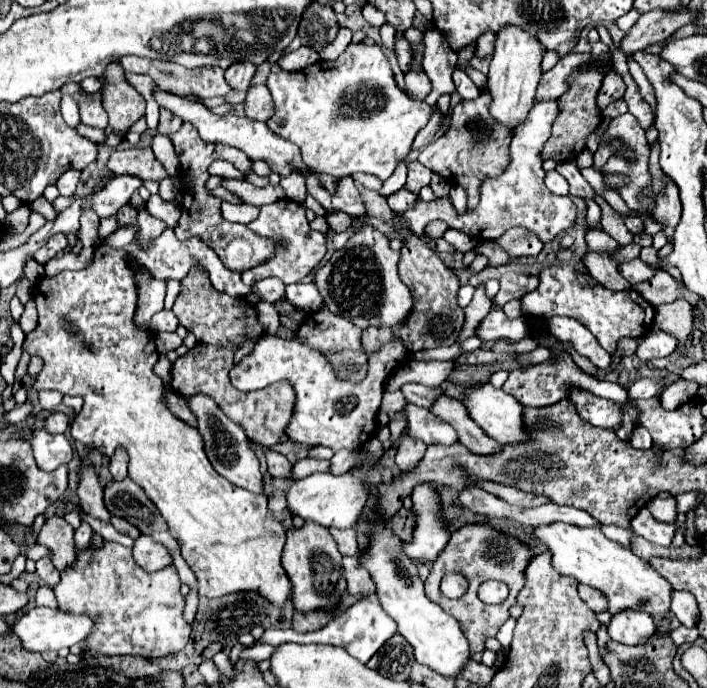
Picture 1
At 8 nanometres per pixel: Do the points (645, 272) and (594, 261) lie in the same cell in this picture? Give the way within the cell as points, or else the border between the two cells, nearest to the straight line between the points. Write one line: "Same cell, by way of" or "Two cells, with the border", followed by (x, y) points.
Two cells, with the border (631, 288), (631, 284), (628, 284), (628, 281), (619, 273), (618, 266), (627, 264), (639, 256)

